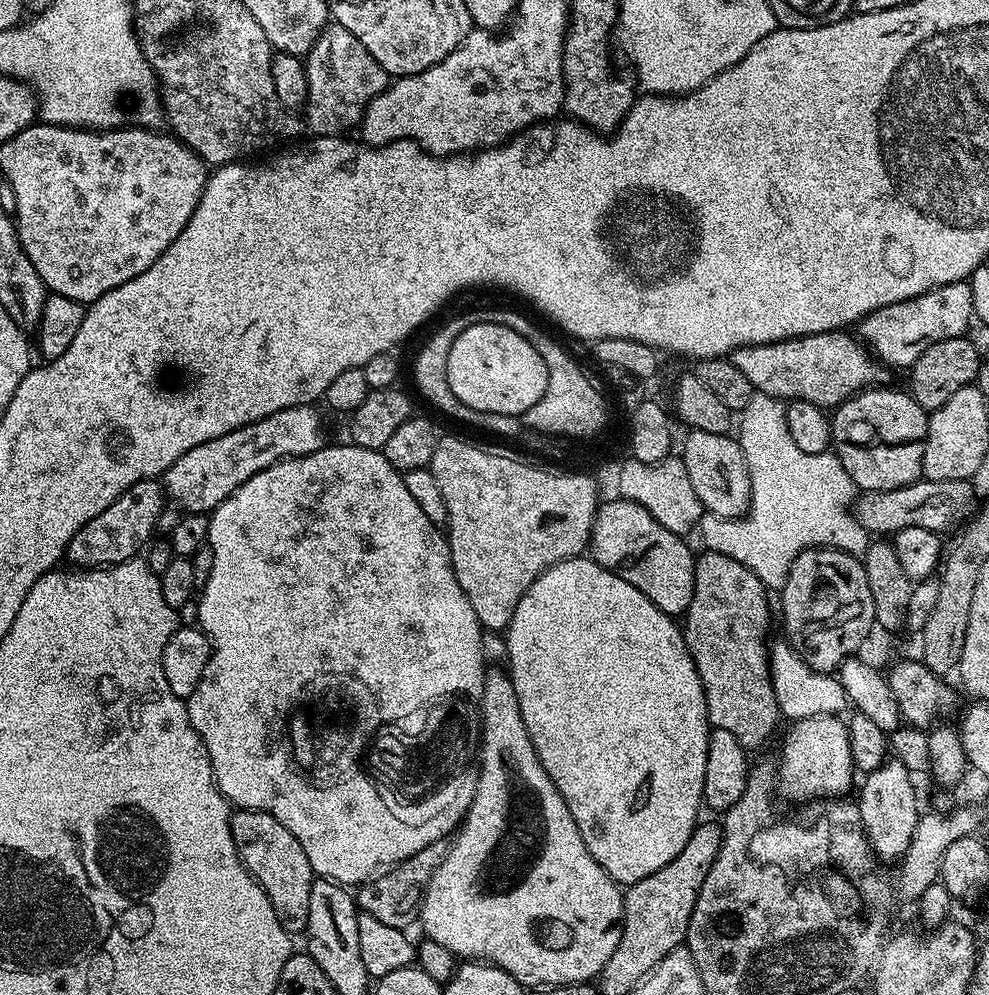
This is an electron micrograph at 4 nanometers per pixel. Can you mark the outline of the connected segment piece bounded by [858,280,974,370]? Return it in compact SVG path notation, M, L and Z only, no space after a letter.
M959 280L938 286L921 296L874 310L859 321L858 336L881 364L892 370L908 370L918 354L926 350L926 346L934 346L934 342L942 342L946 338L965 335L973 320L971 283Z

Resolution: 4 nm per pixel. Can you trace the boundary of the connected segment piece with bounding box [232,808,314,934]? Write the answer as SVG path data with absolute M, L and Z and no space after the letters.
M252 808L233 811L232 837L240 860L270 898L278 922L282 922L290 934L303 933L310 918L310 886L314 873L310 858L306 858L306 850L302 850L298 838L294 838L278 818L268 812L255 812Z

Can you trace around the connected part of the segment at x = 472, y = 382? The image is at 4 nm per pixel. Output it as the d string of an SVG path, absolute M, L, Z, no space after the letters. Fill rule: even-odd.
M471 324L458 338L454 338L454 346L450 346L450 354L446 358L446 378L450 382L450 390L468 410L472 412L486 411L490 414L504 414L519 417L530 410L543 398L547 386L546 362L513 328L501 324Z

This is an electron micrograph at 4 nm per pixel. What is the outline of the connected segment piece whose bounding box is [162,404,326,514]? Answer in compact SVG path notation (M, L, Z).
M311 404L290 406L258 422L230 430L230 434L222 434L222 438L210 438L210 442L202 442L202 446L194 446L194 450L186 450L163 474L162 487L167 499L178 502L185 513L210 514L226 497L234 494L242 482L254 478L263 468L290 456L314 454L326 444L324 420L316 410Z

